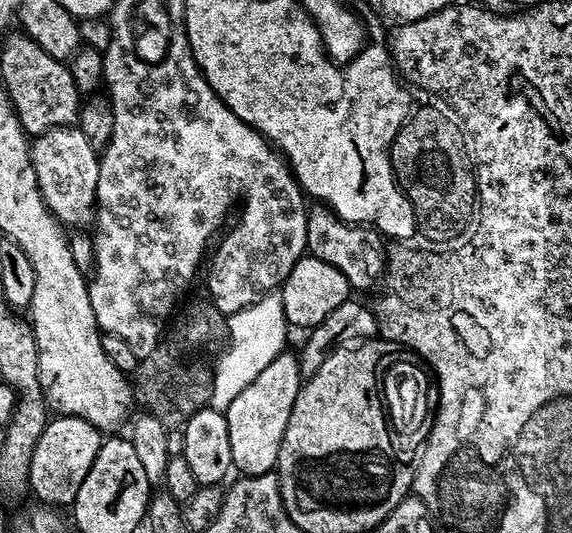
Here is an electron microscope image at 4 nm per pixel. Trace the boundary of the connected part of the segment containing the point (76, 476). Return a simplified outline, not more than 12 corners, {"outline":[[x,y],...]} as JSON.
{"outline":[[51,418],[32,453],[37,502],[69,508],[103,432]]}

